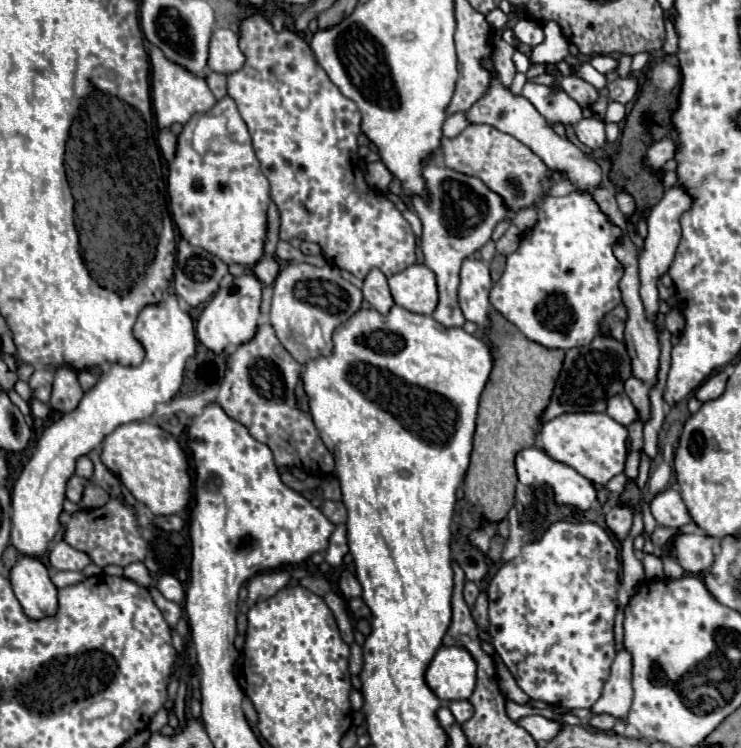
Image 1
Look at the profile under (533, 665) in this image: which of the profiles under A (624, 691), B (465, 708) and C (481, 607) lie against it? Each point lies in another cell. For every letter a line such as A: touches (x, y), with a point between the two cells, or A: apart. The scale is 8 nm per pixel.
A: touches (605, 681)
B: apart
C: touches (488, 608)

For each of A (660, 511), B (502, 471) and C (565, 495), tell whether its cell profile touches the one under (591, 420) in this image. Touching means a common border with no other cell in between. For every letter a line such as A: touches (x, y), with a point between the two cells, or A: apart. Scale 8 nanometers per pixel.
A: apart
B: touches (538, 432)
C: touches (566, 464)

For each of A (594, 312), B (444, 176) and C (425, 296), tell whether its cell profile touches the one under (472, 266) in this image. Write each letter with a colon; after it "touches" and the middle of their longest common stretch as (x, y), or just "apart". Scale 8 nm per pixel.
A: touches (488, 298)
B: touches (458, 288)
C: apart

